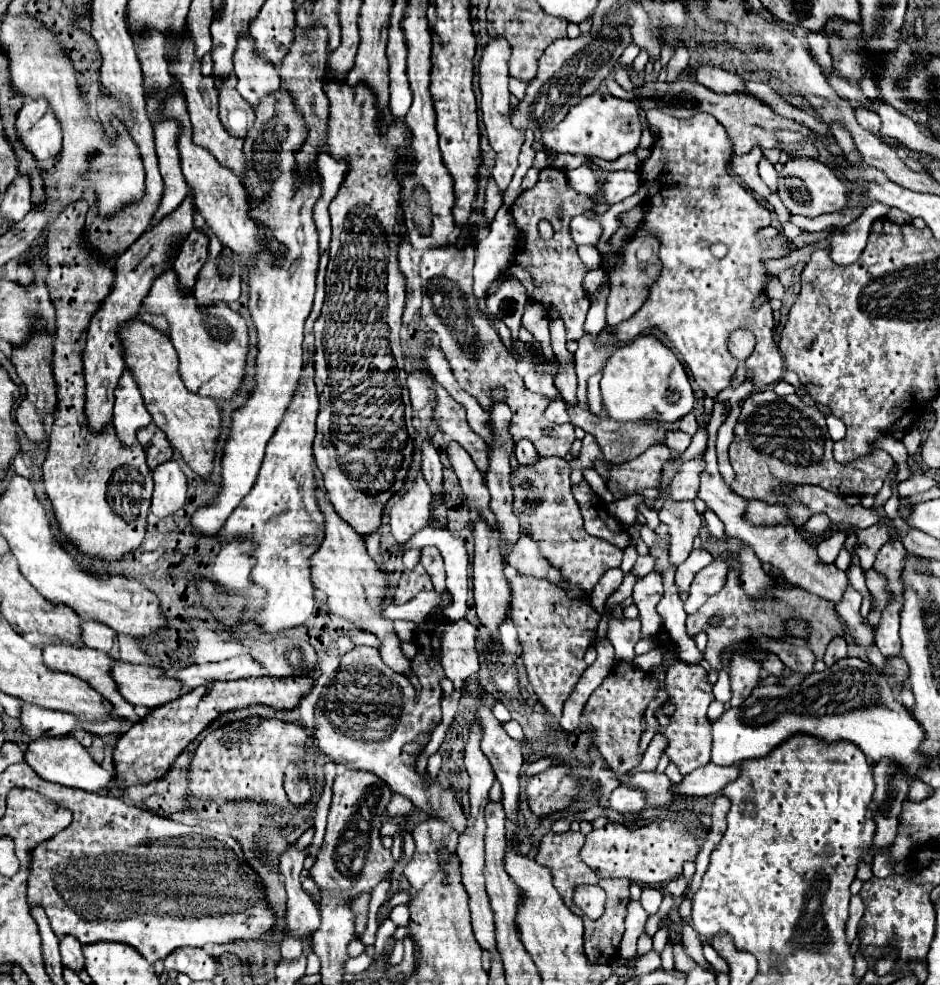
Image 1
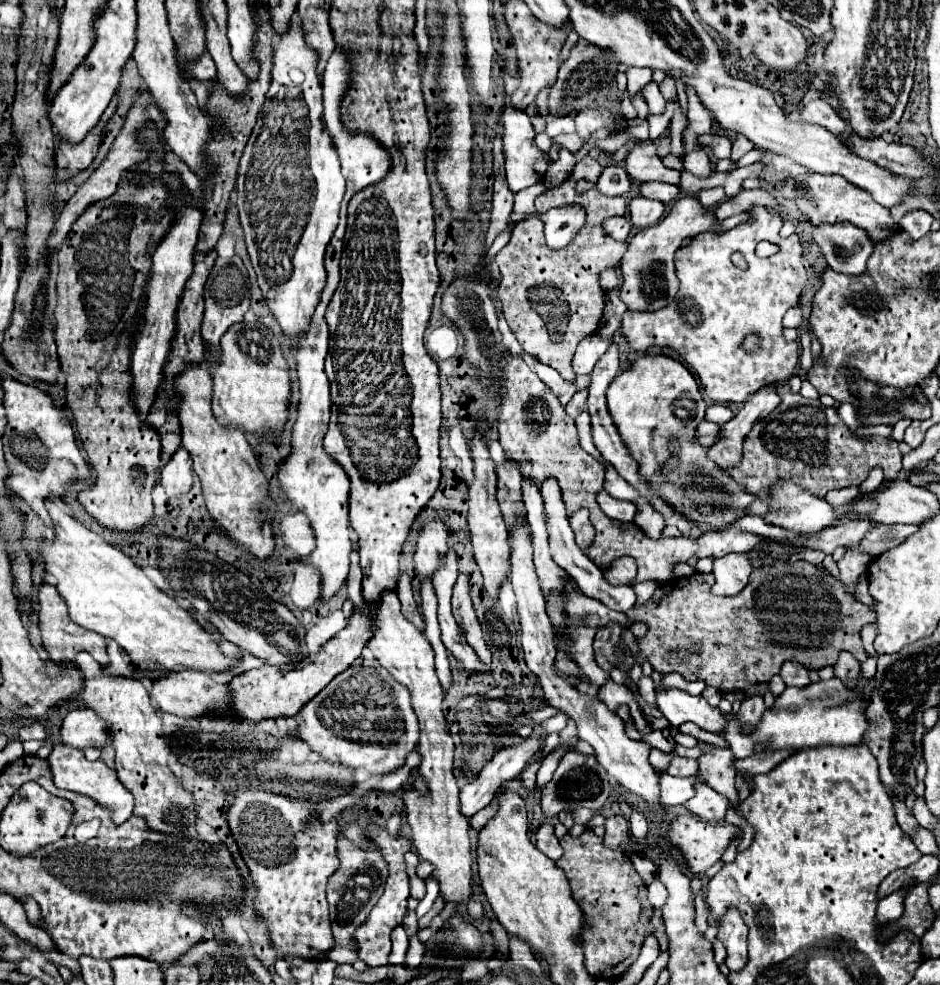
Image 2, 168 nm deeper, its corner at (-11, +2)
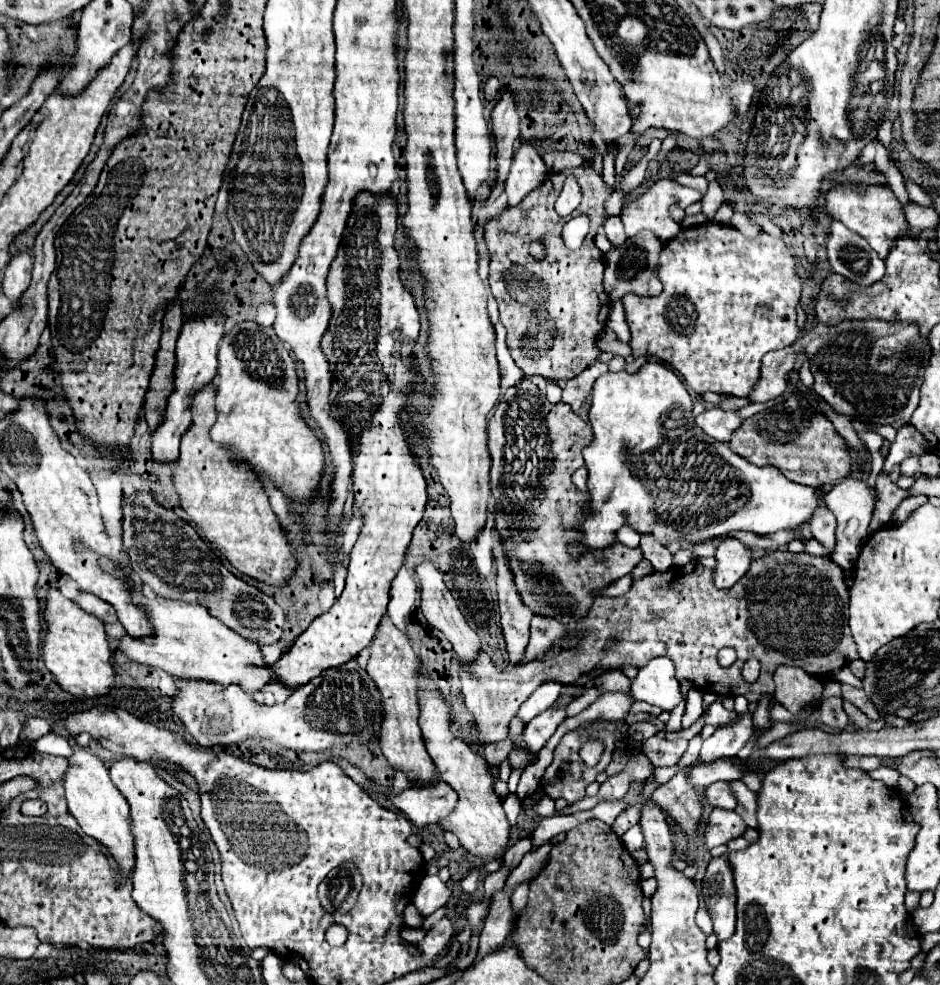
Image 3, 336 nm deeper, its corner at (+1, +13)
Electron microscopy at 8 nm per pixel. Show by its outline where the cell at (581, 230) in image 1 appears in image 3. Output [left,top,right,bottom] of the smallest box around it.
[606,216,628,246]

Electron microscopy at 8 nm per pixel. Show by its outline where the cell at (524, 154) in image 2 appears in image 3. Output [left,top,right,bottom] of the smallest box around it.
[506,142,546,206]

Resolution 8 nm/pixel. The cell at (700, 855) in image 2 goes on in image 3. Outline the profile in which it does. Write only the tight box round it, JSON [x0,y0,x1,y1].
[704,808,746,848]

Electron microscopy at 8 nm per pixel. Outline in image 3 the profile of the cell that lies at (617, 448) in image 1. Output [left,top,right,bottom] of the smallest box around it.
[696,408,744,442]

